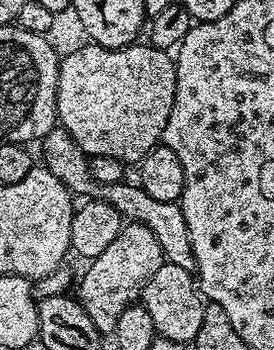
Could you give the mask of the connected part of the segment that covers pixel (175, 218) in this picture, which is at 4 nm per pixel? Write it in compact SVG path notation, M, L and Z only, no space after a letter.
M59 125L52 127L50 133L46 133L46 137L39 140L39 147L40 155L44 158L41 159L43 167L54 173L54 177L58 177L58 181L62 181L62 185L66 185L66 189L71 191L73 196L100 199L106 205L114 205L114 209L118 209L118 213L127 222L146 225L150 233L154 233L158 245L162 245L162 253L167 262L179 265L187 271L195 268L194 249L190 245L190 229L186 229L186 217L182 217L179 203L154 201L154 197L150 197L150 193L146 193L135 182L125 181L114 185L100 183L92 176L90 156L80 148L78 141L74 141L74 137L70 137L70 133L66 133L66 129Z

